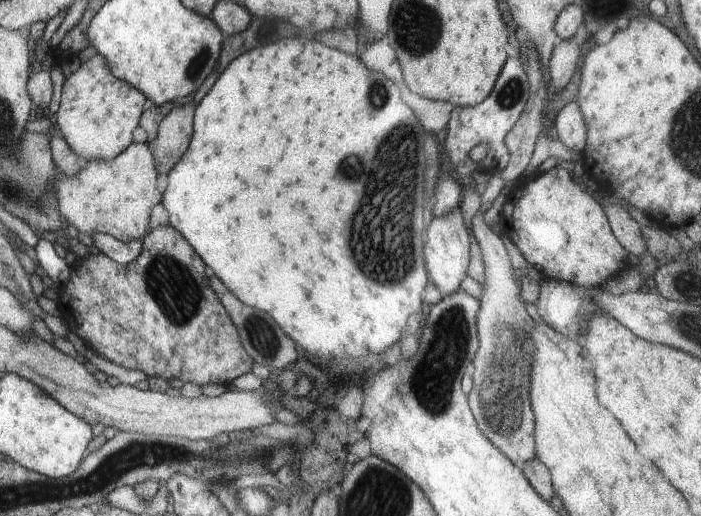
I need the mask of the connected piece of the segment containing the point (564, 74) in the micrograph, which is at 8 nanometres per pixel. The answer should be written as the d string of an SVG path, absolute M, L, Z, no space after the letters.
M576 37L558 40L549 60L549 88L551 92L561 90L574 76L580 58L580 45Z

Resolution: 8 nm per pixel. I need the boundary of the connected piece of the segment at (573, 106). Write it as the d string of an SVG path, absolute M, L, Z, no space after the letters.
M574 100L567 103L556 116L556 132L558 140L568 148L582 150L586 146L586 124L579 104Z

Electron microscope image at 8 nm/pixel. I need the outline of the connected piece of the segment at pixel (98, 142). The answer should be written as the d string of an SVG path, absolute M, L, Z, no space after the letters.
M98 53L65 79L61 103L55 113L56 122L66 142L79 157L86 161L111 161L133 143L132 132L149 103L143 92L116 78L106 57Z

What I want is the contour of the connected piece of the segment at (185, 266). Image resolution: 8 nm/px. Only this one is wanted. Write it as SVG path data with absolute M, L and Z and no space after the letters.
M170 224L160 225L152 230L148 230L142 239L143 247L141 248L141 253L128 264L114 262L104 253L98 253L86 256L80 262L78 261L75 266L71 267L70 278L67 283L59 286L59 297L56 301L57 308L61 313L60 316L65 319L71 332L78 335L94 354L98 354L98 356L108 359L114 362L114 364L124 366L124 368L142 370L147 376L161 376L167 381L170 378L179 378L182 382L194 382L194 384L199 386L208 383L230 384L237 376L250 373L254 363L253 358L246 352L232 317L228 314L226 307L221 303L221 300L216 296L214 289L211 287L208 266L199 257L194 247L183 237L179 230L176 230Z

